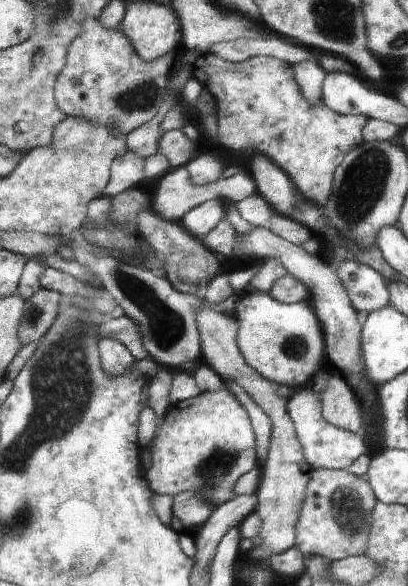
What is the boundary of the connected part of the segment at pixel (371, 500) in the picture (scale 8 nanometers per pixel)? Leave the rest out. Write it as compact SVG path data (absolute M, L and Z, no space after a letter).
M315 468L307 485L307 497L297 521L295 546L303 555L322 555L331 560L341 560L364 554L369 547L372 511L379 501L366 476L357 476L348 470Z

